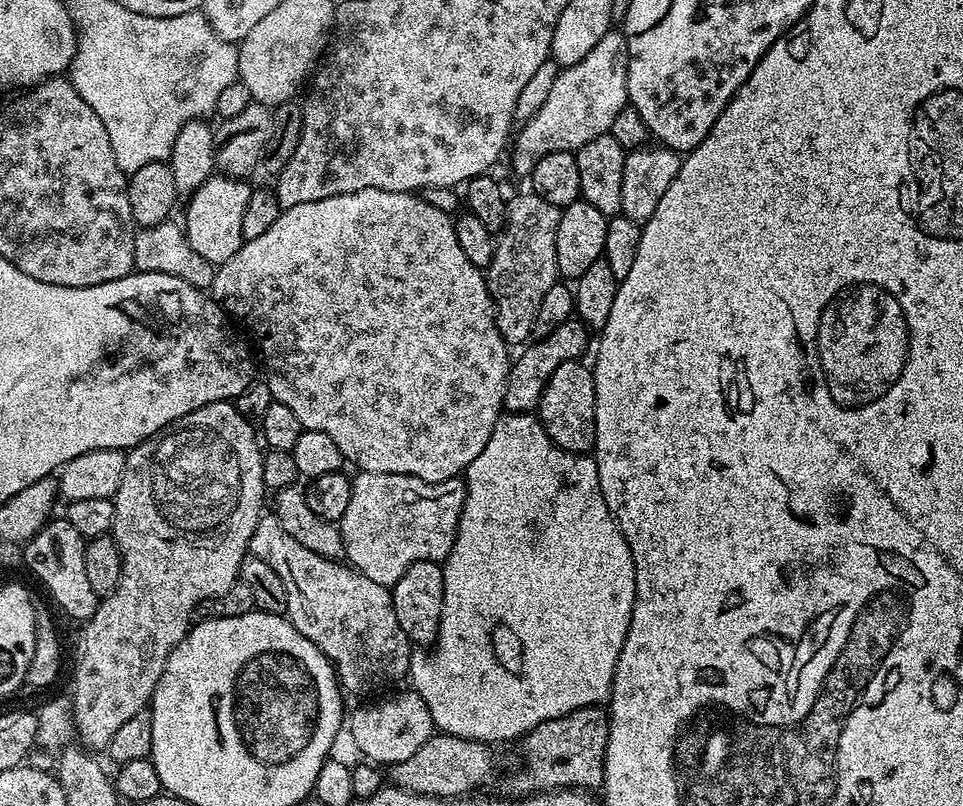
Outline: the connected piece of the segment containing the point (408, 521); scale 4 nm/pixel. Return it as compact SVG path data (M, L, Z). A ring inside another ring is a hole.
M357 471L352 476L350 503L346 514L338 522L344 539L344 556L347 563L361 572L370 582L391 586L406 574L406 570L419 560L442 562L450 554L456 537L456 527L464 505L464 481L457 478L446 482L422 482L406 474L378 474Z

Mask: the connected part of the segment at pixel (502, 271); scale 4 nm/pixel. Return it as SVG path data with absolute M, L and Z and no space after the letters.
M531 190L508 200L508 217L496 240L486 279L496 309L496 329L509 346L523 345L532 336L538 306L542 306L542 298L546 298L550 286L558 282L556 243L560 214L561 209Z

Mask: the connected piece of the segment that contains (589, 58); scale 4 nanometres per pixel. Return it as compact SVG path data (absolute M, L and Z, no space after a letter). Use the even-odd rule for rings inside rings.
M610 30L602 34L602 42L598 42L582 62L569 68L561 67L542 110L519 125L510 148L513 170L524 178L531 177L534 166L546 158L546 154L575 152L586 146L586 142L609 135L614 118L627 104L628 43L623 31Z

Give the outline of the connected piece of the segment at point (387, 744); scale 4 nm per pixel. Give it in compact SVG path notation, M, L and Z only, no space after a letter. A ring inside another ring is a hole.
M415 690L396 692L385 700L376 700L373 704L364 704L351 716L346 724L346 732L352 735L356 748L365 761L377 766L391 766L398 762L406 762L410 754L418 751L418 746L426 742L434 734L434 725L430 718L430 710L426 710L426 702L422 702Z

